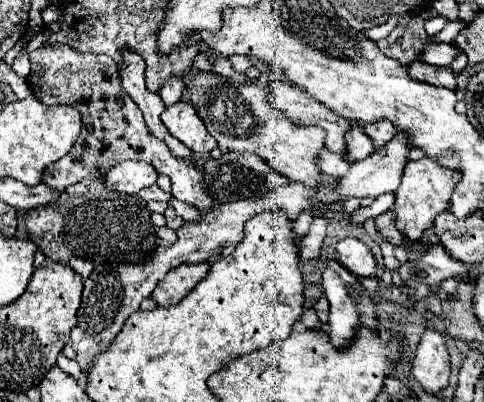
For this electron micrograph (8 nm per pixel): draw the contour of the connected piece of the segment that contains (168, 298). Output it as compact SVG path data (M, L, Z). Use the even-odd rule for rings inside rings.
M209 262L177 266L175 270L171 270L157 284L157 288L153 290L151 298L155 298L155 302L159 306L173 306L173 304L177 304L191 288L197 286L197 282L201 282L209 274L209 268L211 268Z

